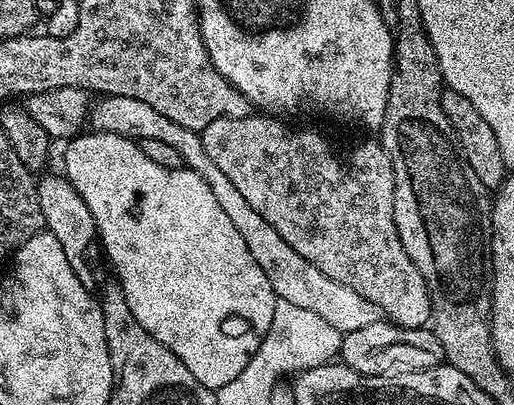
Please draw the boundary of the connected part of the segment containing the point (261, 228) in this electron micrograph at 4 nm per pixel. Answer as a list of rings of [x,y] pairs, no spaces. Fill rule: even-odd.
[[[103,95],[99,101],[90,106],[89,125],[94,132],[112,133],[144,141],[145,139],[161,139],[161,143],[169,143],[169,147],[177,150],[177,155],[181,155],[184,166],[199,173],[209,183],[209,191],[217,198],[217,203],[229,215],[233,227],[237,227],[237,232],[241,234],[241,239],[245,239],[245,247],[249,247],[249,255],[257,259],[257,264],[261,266],[261,271],[265,271],[269,283],[273,287],[276,298],[293,303],[294,306],[303,307],[308,311],[313,311],[316,315],[321,315],[330,326],[335,327],[342,335],[358,328],[365,327],[366,324],[380,320],[381,314],[377,306],[361,299],[357,291],[345,287],[345,283],[337,283],[335,279],[329,279],[325,271],[317,271],[309,259],[301,259],[253,207],[241,196],[241,191],[233,187],[229,175],[209,159],[209,151],[205,151],[205,143],[202,136],[196,130],[189,127],[181,127],[181,123],[173,123],[173,119],[168,119],[166,115],[161,115],[161,111],[153,111],[149,103],[141,103],[141,99],[136,97],[112,97]]]

